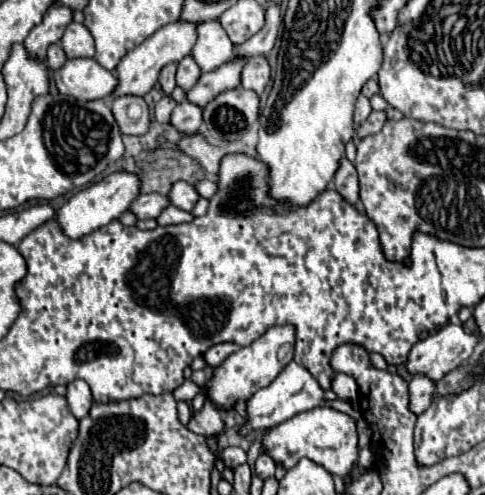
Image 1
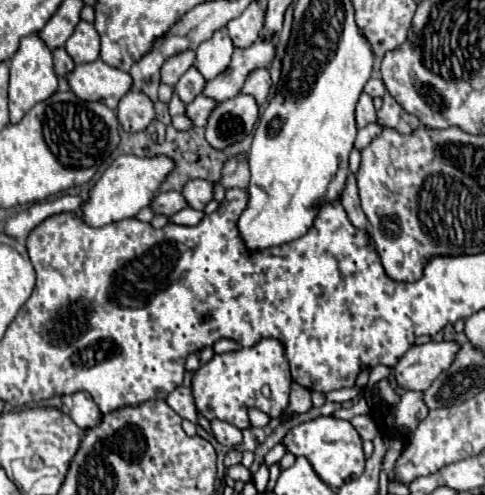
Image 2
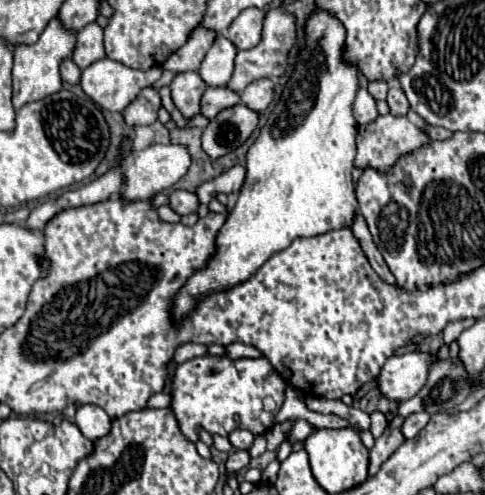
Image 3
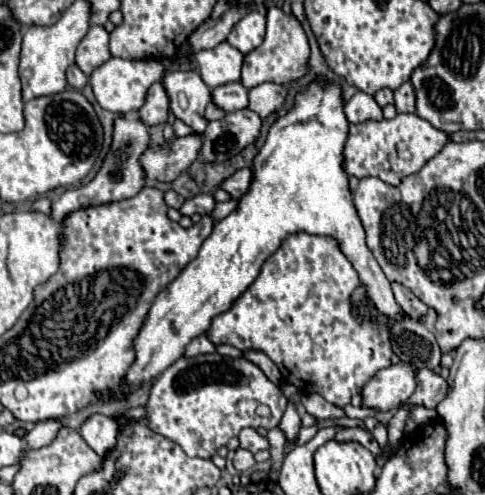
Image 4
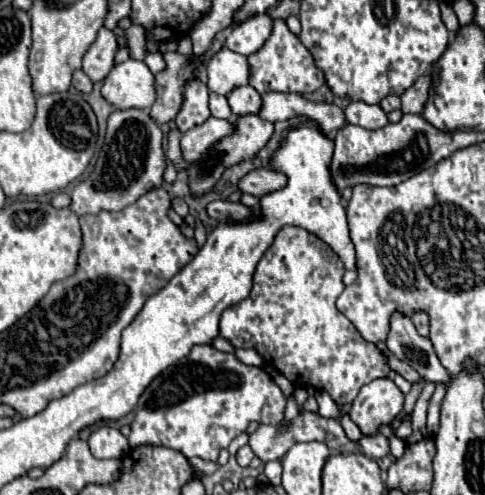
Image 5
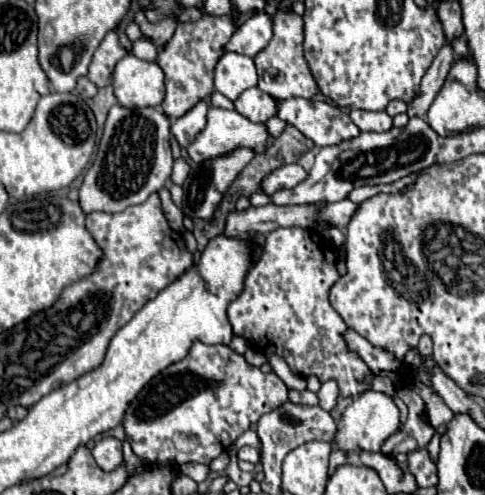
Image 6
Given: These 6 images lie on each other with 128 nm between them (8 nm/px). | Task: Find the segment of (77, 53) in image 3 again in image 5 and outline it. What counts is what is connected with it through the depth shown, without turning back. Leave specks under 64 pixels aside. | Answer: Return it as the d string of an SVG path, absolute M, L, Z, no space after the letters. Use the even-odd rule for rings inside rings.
M102 28L98 32L96 42L90 46L90 50L84 56L84 66L82 70L88 74L92 82L102 82L108 72L114 66L114 54L118 50L118 42L112 30Z

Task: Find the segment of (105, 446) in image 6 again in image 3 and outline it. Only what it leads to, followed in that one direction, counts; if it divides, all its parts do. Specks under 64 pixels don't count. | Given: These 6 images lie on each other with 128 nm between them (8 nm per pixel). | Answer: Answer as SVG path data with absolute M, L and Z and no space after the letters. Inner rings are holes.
M86 404L86 406L80 406L76 410L76 426L80 428L80 432L88 440L96 442L96 440L104 438L110 432L112 420L110 420L110 416L102 408Z

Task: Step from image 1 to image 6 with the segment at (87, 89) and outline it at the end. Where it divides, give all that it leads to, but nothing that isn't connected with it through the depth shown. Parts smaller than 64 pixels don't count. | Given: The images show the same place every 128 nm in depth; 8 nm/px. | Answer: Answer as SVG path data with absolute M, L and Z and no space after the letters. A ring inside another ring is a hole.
M124 56L114 70L114 94L126 108L160 106L164 100L164 72L158 62Z

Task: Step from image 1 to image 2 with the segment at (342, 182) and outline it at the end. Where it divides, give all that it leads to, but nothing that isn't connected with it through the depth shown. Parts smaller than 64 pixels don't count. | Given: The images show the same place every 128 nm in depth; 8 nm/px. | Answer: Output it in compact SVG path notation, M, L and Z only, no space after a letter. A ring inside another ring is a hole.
M354 174L348 176L348 184L342 192L342 198L340 198L350 222L360 228L362 232L368 232L368 220L360 208L360 198L358 198L358 188L356 188L356 180L354 180Z

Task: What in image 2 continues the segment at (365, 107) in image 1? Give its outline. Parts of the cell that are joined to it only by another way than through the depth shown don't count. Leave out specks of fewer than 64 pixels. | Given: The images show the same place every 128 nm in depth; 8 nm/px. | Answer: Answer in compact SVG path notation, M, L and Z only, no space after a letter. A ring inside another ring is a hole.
M362 92L360 100L356 104L356 124L358 124L358 128L364 128L370 122L376 122L376 110L374 110L372 98L366 92Z

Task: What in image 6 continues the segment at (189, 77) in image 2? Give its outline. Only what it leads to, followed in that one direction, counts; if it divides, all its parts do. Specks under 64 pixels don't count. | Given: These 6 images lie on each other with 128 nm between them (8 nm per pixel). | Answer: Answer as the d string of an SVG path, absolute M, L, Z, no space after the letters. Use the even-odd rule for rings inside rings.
M140 38L140 40L136 40L132 44L132 54L142 58L142 60L156 60L158 50L156 50L156 46L152 42L148 42L146 38ZM198 102L190 112L180 116L172 124L172 134L182 148L188 148L188 144L192 144L192 140L196 140L196 132L200 132L200 128L204 128L206 110L208 110L206 102Z

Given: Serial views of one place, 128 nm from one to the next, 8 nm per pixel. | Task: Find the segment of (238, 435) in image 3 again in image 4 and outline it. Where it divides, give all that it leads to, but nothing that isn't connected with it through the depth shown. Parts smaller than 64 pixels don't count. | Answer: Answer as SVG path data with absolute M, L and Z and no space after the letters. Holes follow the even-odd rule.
M244 428L240 432L240 448L250 450L252 454L256 454L258 450L270 450L270 442L266 436L260 436L254 428Z

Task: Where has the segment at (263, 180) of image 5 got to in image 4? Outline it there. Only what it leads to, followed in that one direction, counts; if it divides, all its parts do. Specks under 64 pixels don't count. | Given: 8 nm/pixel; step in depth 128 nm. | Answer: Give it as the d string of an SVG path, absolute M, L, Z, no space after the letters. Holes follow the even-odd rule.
M242 168L242 170L238 170L236 174L232 174L230 178L226 178L226 180L222 182L222 188L224 188L226 192L230 192L232 198L240 200L240 198L248 192L250 184L252 184L252 170L250 170L250 168Z

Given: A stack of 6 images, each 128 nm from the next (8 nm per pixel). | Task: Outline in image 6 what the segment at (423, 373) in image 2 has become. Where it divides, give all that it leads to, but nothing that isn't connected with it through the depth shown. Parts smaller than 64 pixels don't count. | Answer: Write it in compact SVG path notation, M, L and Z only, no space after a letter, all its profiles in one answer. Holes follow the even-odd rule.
M374 390L364 392L360 398L356 398L340 416L336 436L332 438L332 448L342 450L344 454L360 454L360 452L380 452L384 440L392 436L400 426L398 420L398 408L394 406L392 398Z

